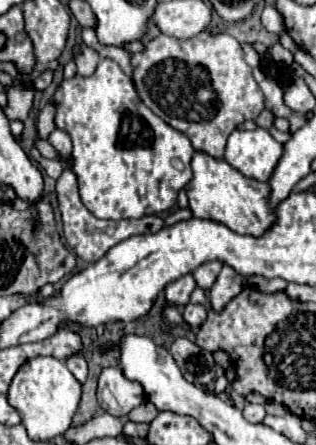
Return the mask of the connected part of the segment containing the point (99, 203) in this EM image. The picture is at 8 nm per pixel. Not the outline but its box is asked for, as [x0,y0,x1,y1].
[51,59,195,219]

